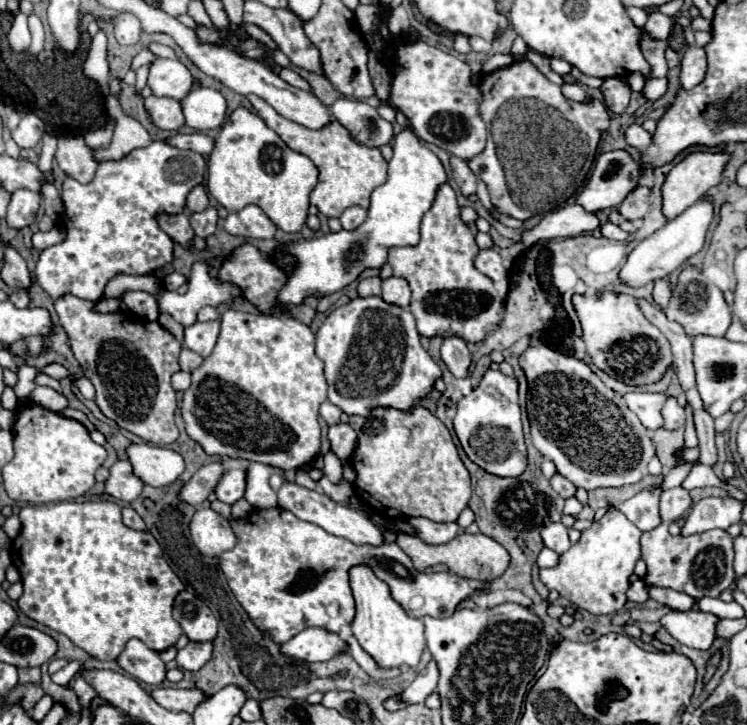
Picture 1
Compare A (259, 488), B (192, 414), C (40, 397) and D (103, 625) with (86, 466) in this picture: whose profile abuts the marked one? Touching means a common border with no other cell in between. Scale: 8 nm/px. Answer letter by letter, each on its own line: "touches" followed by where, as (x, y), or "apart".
A: apart
B: apart
C: touches (43, 405)
D: touches (46, 502)

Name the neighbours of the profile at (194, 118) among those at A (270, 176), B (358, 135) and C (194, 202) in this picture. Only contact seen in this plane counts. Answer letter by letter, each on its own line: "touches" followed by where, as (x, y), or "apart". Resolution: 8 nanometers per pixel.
A: touches (222, 124)
B: apart
C: apart

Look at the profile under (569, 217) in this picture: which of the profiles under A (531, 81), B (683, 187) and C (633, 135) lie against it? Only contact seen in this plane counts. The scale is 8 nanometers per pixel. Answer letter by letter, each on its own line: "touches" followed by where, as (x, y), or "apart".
A: touches (558, 208)
B: apart
C: apart

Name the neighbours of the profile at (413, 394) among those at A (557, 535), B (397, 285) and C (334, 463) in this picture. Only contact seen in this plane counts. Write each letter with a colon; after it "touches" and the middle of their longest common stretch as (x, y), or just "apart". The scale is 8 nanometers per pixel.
A: apart
B: touches (393, 304)
C: apart

